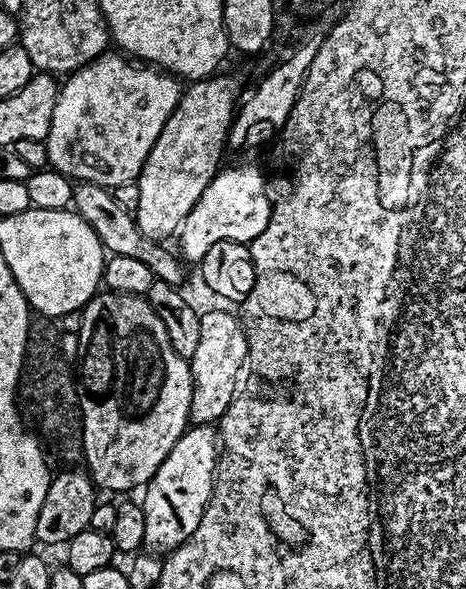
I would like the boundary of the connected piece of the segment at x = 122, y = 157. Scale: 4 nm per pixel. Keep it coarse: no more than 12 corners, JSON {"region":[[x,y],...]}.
{"region":[[105,54],[65,78],[48,163],[107,189],[139,180],[182,94]]}

